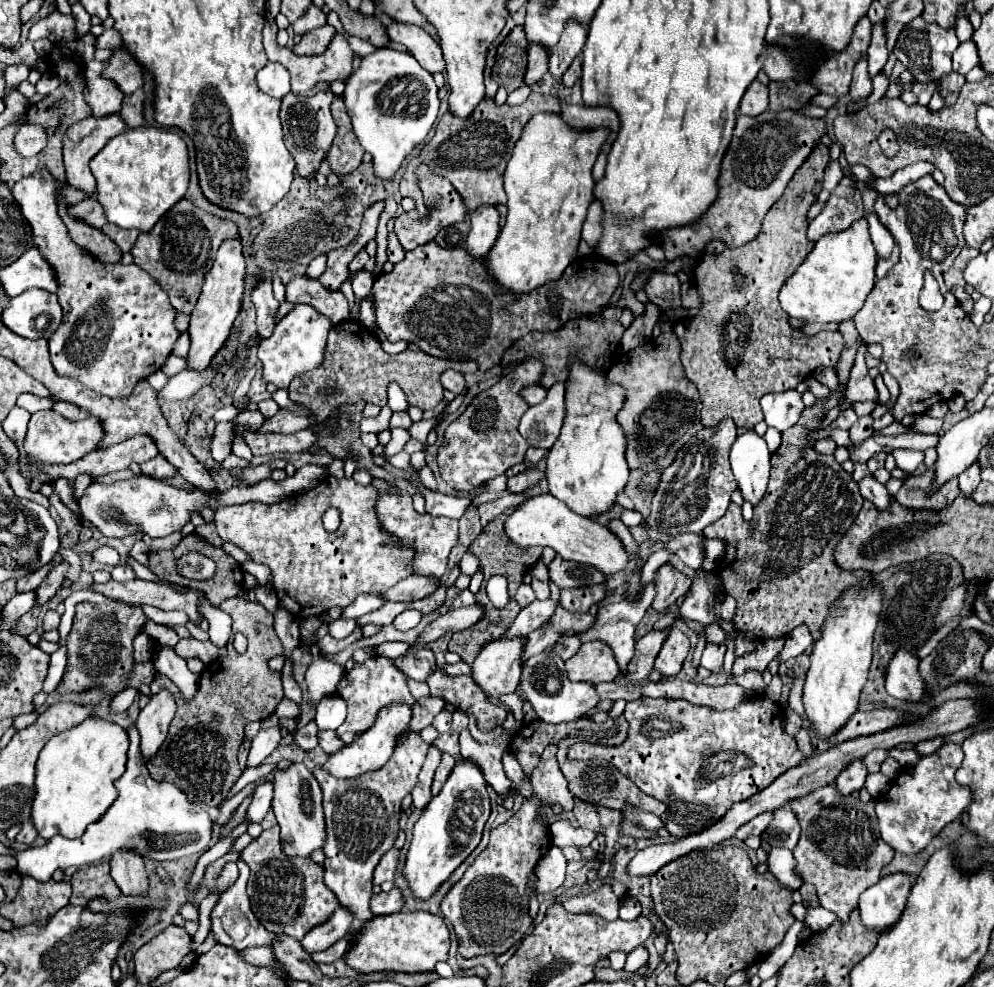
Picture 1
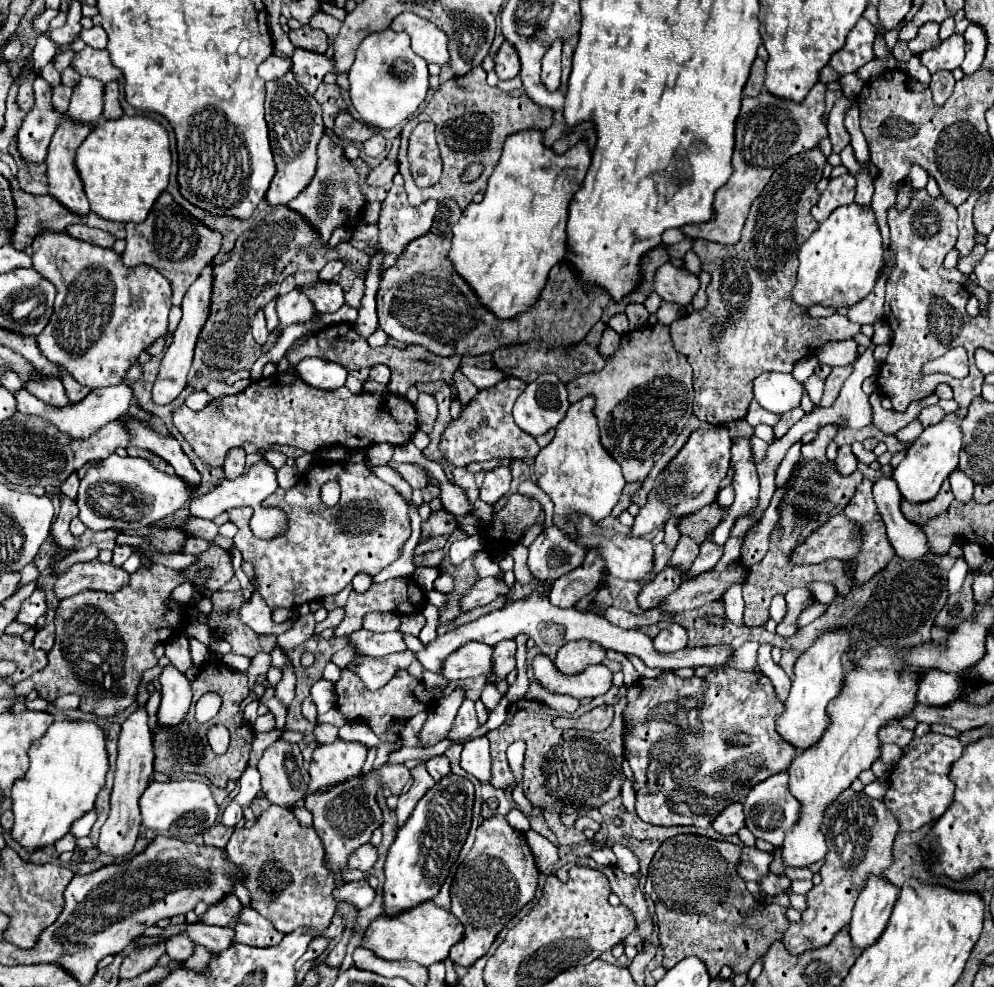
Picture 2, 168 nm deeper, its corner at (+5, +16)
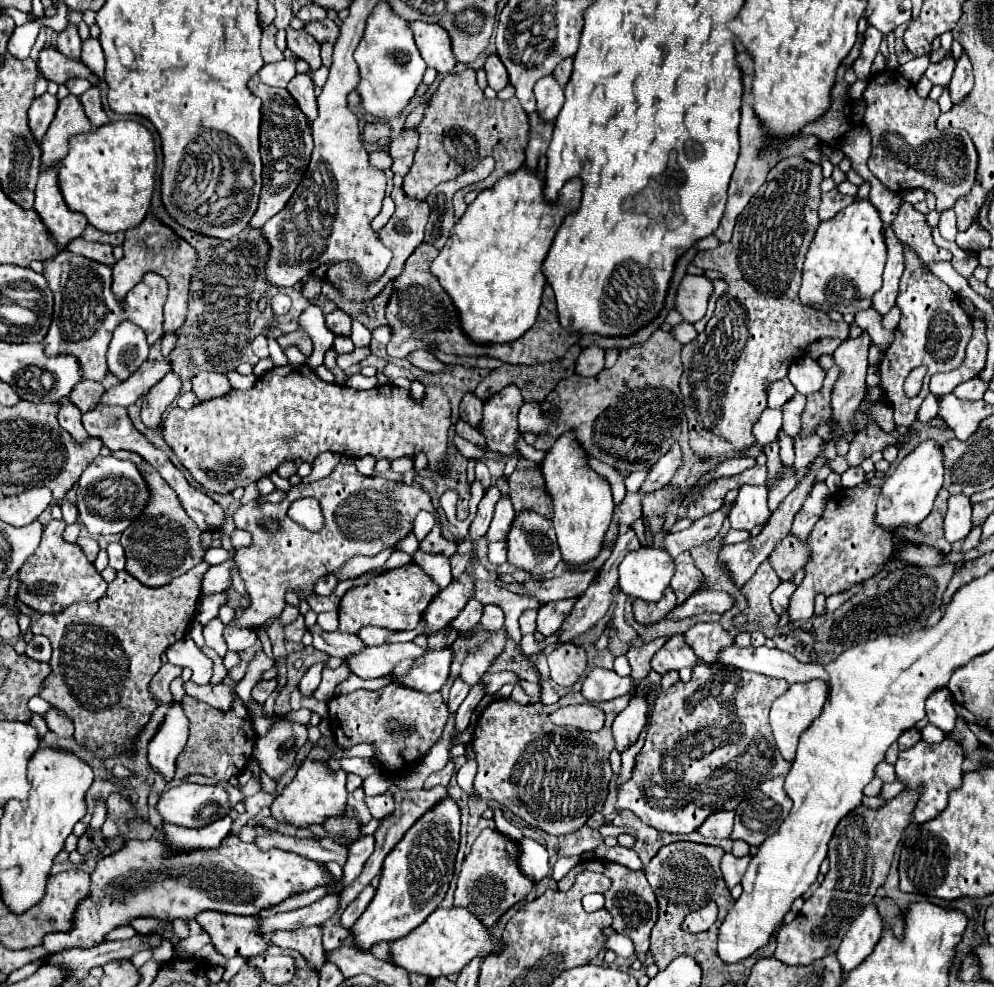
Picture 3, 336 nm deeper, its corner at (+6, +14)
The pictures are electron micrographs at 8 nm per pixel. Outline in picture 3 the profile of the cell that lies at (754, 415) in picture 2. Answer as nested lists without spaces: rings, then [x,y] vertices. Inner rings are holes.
[[[766,408],[760,416],[760,420],[756,422],[754,426],[754,432],[756,432],[756,438],[760,442],[762,448],[766,448],[768,444],[776,440],[776,434],[782,426],[782,410],[772,410],[772,408]]]

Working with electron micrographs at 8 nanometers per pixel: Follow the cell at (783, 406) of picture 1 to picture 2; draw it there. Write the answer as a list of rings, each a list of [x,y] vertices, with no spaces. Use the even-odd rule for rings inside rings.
[[[765,372],[755,378],[755,400],[773,414],[785,414],[799,406],[803,386],[791,374]]]

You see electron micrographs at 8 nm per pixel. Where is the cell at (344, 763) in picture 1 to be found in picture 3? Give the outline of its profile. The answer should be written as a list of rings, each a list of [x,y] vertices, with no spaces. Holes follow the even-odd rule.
[[[304,760],[296,778],[272,802],[270,814],[280,824],[308,828],[312,824],[324,824],[328,818],[342,818],[346,814],[346,796],[346,772],[332,772],[326,762]]]

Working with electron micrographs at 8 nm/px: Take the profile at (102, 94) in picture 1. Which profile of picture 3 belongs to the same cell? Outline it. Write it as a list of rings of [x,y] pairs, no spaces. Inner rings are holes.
[[[68,94],[60,100],[60,108],[56,118],[52,120],[48,132],[42,138],[42,170],[58,166],[68,152],[68,140],[76,134],[90,132],[90,122],[84,118],[84,110],[80,110],[78,96]]]

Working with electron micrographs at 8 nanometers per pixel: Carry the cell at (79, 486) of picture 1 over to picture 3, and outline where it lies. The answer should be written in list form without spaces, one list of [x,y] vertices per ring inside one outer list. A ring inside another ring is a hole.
[[[64,500],[64,502],[60,504],[60,508],[62,508],[62,520],[64,520],[66,524],[74,524],[76,518],[78,518],[78,510],[76,510],[76,506],[70,504],[68,500]]]

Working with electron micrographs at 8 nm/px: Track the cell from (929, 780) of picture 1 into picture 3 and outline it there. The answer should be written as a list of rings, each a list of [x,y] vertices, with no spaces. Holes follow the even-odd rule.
[[[948,738],[940,744],[928,744],[922,740],[916,746],[912,746],[910,750],[904,750],[898,754],[898,760],[894,764],[896,778],[906,786],[924,788],[924,794],[920,796],[920,800],[914,808],[916,824],[924,824],[924,822],[936,818],[948,804],[948,792],[962,786],[962,760],[964,760],[964,752],[962,752],[960,744],[956,744]]]

